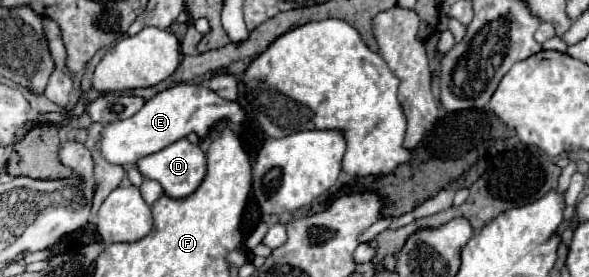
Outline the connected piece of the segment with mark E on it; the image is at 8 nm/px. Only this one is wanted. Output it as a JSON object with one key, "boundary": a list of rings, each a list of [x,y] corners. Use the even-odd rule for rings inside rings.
{"boundary":[[[177,84],[173,88],[167,88],[159,94],[155,94],[131,118],[105,124],[101,138],[99,138],[99,150],[101,150],[103,158],[111,164],[119,164],[119,166],[137,164],[141,158],[163,150],[165,146],[177,142],[179,138],[185,138],[191,132],[195,132],[201,138],[207,136],[209,130],[219,120],[231,120],[235,126],[241,126],[247,122],[247,114],[237,102],[229,102],[229,100],[219,98],[205,84],[201,84],[201,86]]]}

